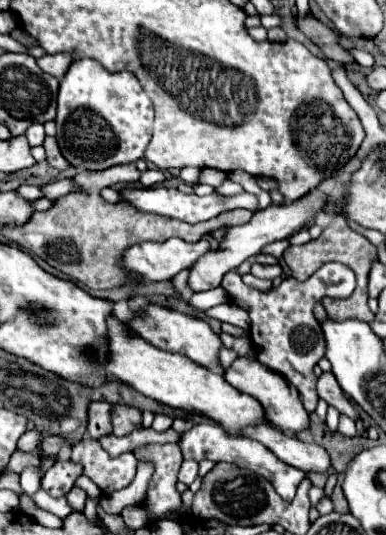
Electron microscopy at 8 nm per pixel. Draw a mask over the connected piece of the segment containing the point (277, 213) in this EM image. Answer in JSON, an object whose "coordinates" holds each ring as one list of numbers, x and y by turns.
{"coordinates":[[312,189,310,193,306,193,304,197,296,199,296,201,290,201,290,203,284,203,284,205,270,205,262,211,256,211,252,221,246,223,246,225,238,225,238,227,230,227,226,237,224,237,224,243,220,243,220,249,214,253,206,253,202,255,190,269,190,289,192,291,206,291,206,289,214,289,220,285,224,273,236,269,242,261,246,261,248,257,252,255,258,255,268,243,274,243,278,239,288,239,292,237,294,233,298,233,300,229,304,229,310,221,316,219,318,213,322,213,328,205,328,195,322,193,320,189]]}

